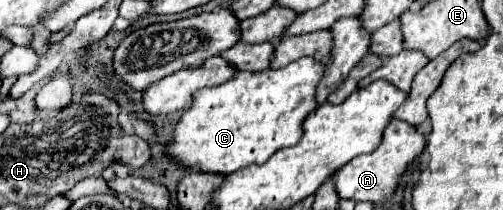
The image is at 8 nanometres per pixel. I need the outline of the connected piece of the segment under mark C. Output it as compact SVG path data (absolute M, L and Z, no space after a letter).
M303 57L277 71L267 69L257 75L241 71L219 87L197 91L193 95L191 107L185 109L181 119L177 121L169 147L165 149L165 155L177 161L179 167L183 169L197 167L203 173L217 173L217 175L229 175L247 165L263 165L277 149L291 147L301 139L301 123L305 121L305 115L309 115L309 111L317 107L315 89L321 79L323 67L325 61L313 61L309 57Z

